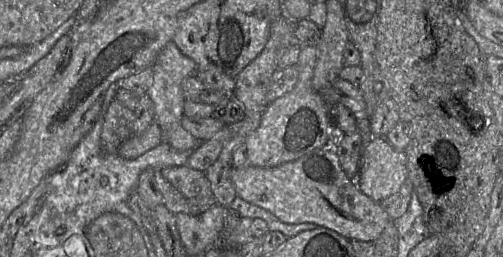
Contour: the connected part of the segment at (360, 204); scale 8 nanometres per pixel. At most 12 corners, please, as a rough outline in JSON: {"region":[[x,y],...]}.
{"region":[[334,148],[231,167],[236,195],[286,224],[372,241],[390,219]]}

